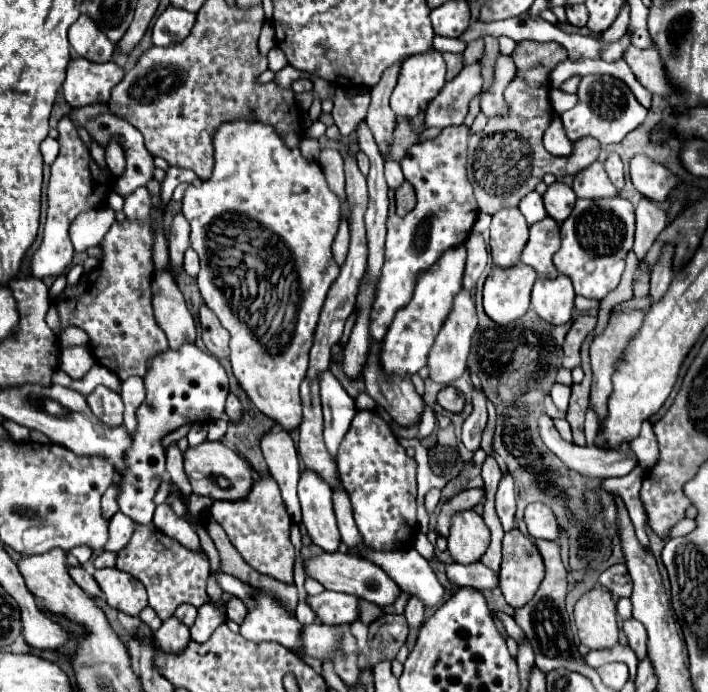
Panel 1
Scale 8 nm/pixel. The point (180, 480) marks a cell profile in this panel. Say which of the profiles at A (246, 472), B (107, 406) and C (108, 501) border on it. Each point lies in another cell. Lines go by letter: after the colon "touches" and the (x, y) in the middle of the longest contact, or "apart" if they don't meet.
A: touches (186, 474)
B: apart
C: apart

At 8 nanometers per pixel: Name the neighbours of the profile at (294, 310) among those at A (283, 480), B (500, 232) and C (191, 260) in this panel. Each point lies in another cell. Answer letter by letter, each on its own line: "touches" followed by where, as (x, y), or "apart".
A: touches (283, 429)
B: apart
C: touches (198, 259)

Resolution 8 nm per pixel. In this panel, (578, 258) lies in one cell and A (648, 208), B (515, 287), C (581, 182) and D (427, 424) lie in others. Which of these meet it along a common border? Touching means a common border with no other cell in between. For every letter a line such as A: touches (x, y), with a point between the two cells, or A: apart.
A: touches (635, 228)
B: apart
C: touches (597, 197)
D: apart

